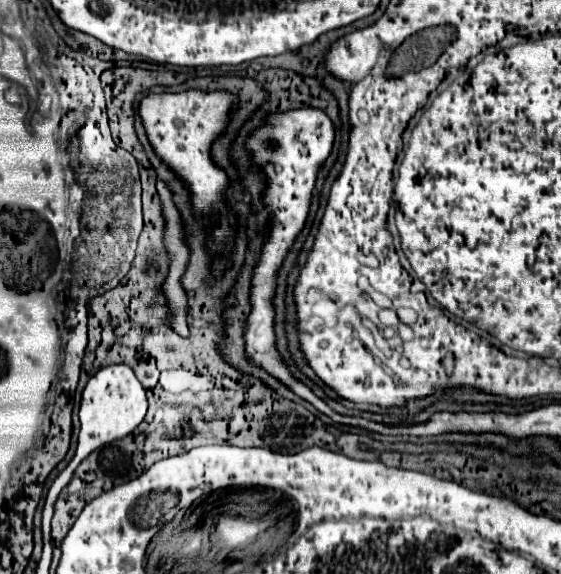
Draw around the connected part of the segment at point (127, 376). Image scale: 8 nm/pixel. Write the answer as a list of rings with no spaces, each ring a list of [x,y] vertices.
[[[108,365],[102,367],[96,375],[92,375],[82,391],[82,401],[80,401],[80,435],[78,435],[78,447],[76,447],[76,455],[72,457],[72,461],[66,465],[64,471],[58,473],[58,477],[54,479],[52,487],[50,487],[50,519],[54,515],[54,503],[56,497],[60,495],[60,491],[68,485],[74,469],[80,465],[82,459],[86,459],[94,449],[104,447],[116,439],[122,439],[126,435],[130,435],[142,421],[148,409],[148,399],[146,399],[146,391],[142,387],[142,383],[136,379],[134,371],[124,365]]]

